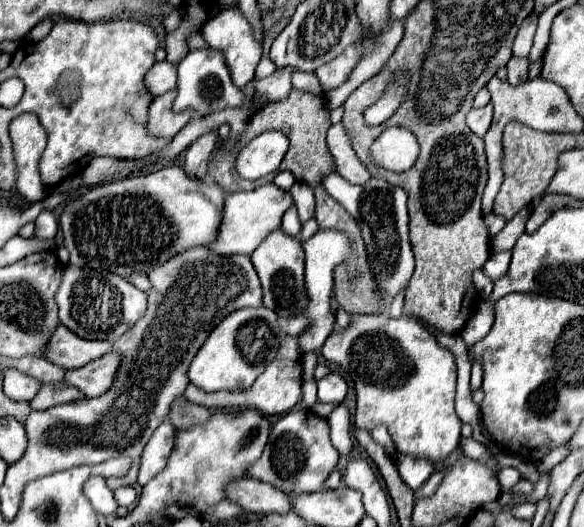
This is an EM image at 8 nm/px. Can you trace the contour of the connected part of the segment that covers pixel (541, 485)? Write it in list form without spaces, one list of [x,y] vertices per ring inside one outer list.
[[[541,474],[541,478],[535,482],[535,492],[531,496],[521,496],[521,502],[539,502],[541,498],[547,496],[547,488],[549,488],[549,474]]]

